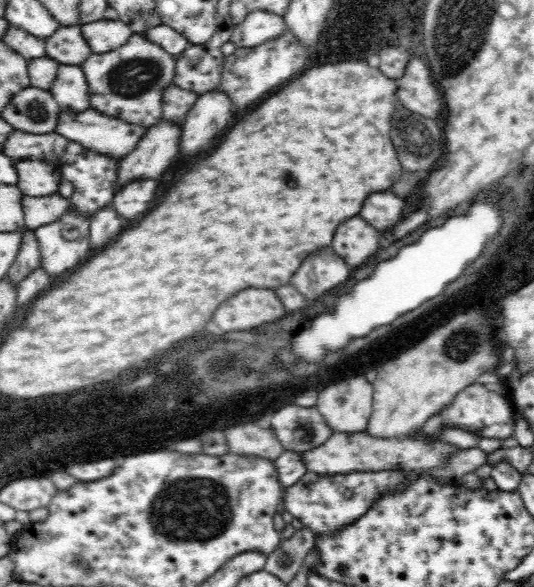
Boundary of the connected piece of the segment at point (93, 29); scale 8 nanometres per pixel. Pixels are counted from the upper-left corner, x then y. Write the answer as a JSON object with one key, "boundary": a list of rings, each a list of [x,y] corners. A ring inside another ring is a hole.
{"boundary":[[[96,20],[79,26],[85,36],[91,51],[96,54],[112,52],[112,50],[126,44],[134,32],[120,20]]]}

